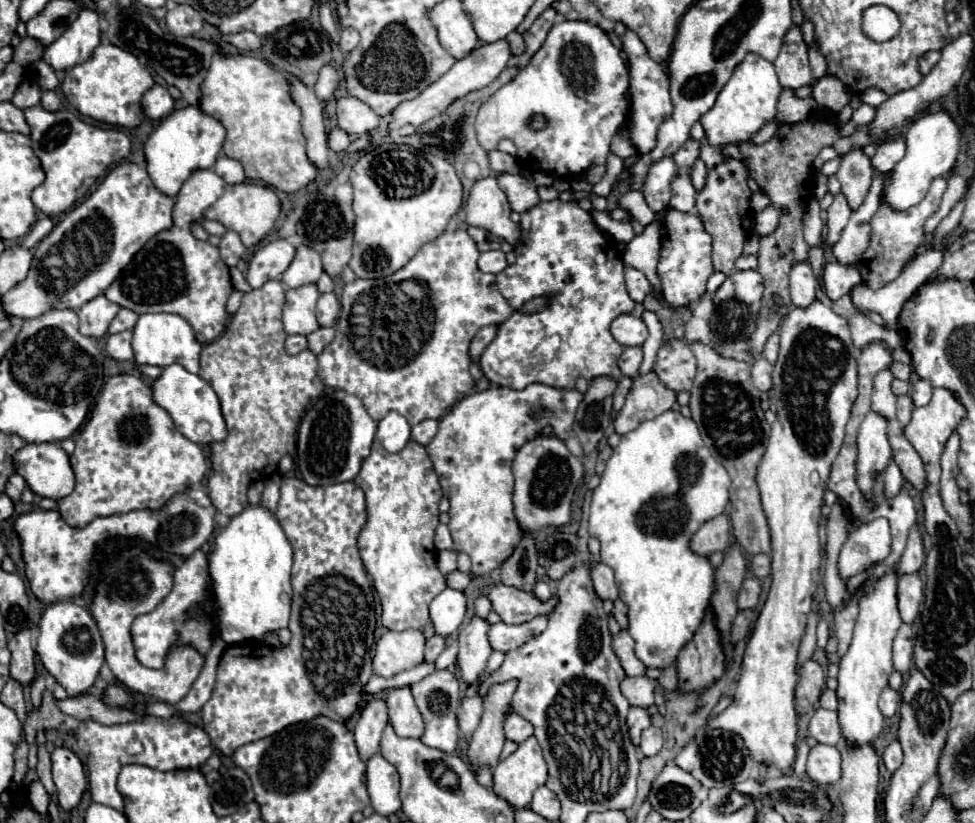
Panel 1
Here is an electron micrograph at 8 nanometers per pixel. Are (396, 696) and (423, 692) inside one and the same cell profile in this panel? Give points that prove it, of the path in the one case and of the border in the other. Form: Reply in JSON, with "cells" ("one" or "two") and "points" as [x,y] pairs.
{"cells":"two","points":[[409,687],[425,723],[425,731],[421,738]]}

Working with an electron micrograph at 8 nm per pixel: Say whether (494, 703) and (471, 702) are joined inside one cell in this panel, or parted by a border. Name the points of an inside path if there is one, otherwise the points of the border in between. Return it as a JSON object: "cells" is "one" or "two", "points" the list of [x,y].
{"cells":"two","points":[[466,743],[469,743],[472,740],[474,731],[478,728],[478,725],[480,724],[483,715],[482,701]]}

